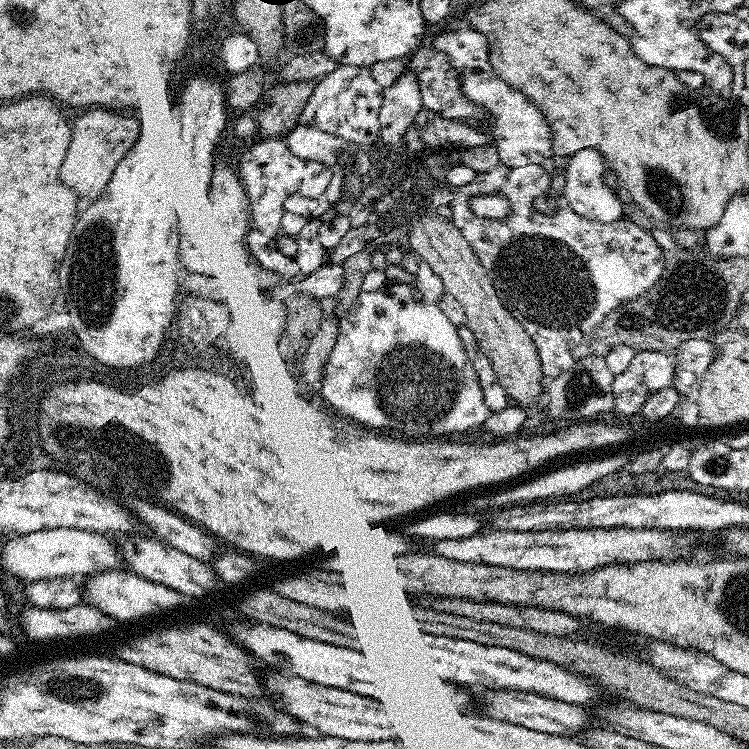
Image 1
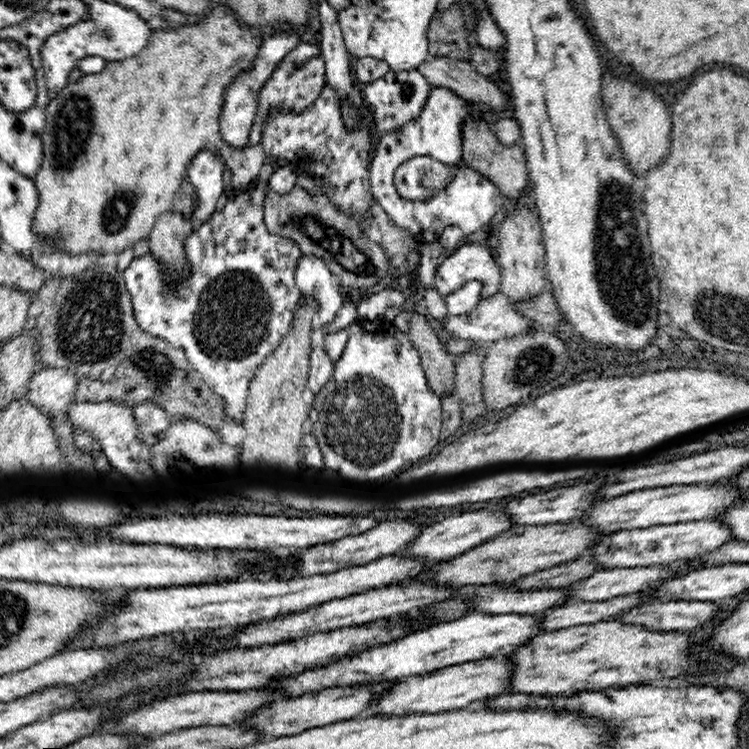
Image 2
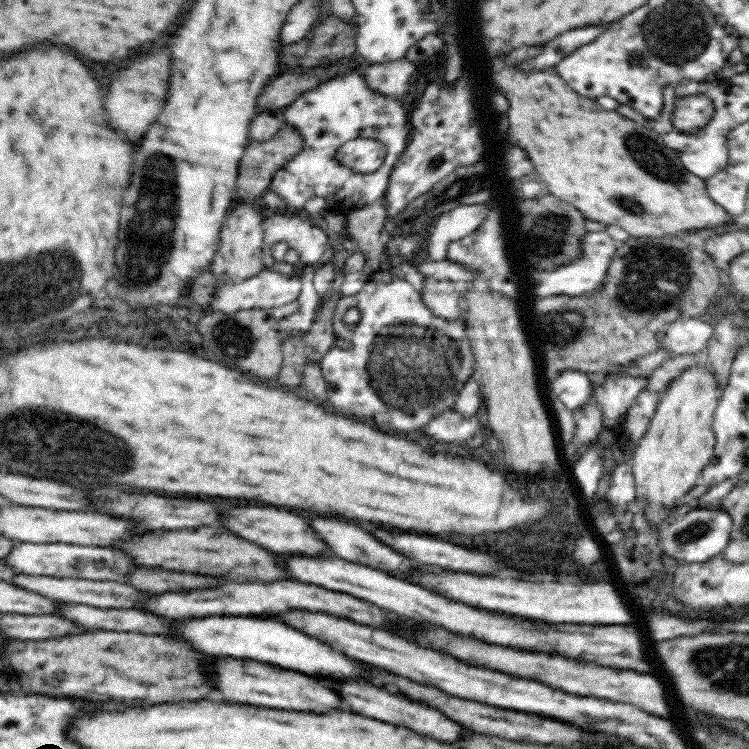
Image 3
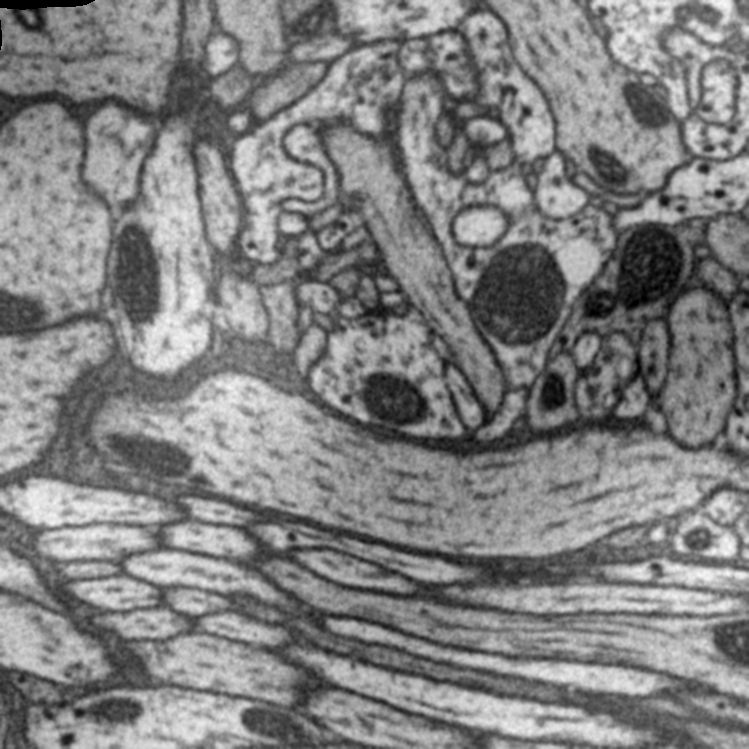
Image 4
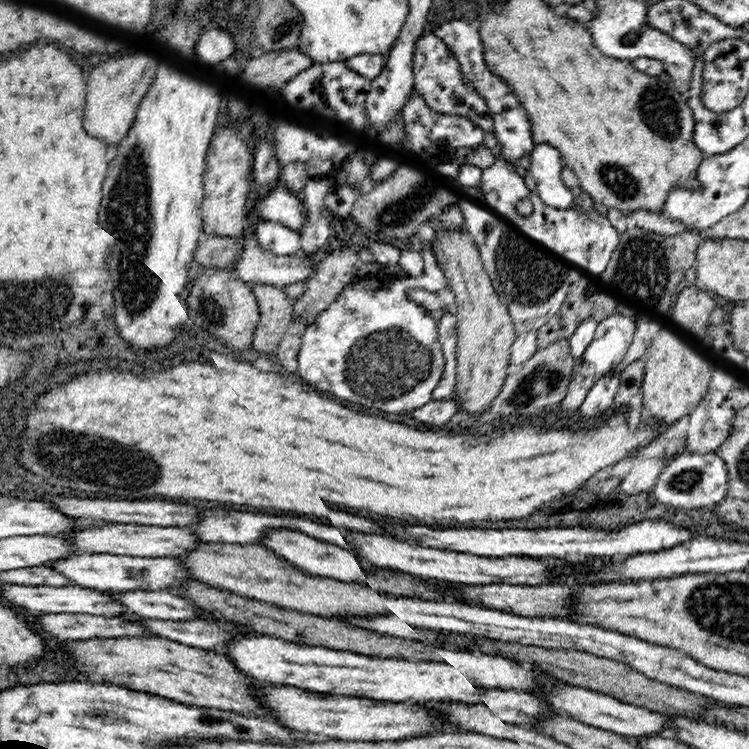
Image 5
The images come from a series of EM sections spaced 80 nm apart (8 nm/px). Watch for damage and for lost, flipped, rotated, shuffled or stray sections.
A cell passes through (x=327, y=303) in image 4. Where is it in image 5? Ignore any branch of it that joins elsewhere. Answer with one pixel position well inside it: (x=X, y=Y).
(x=256, y=266)

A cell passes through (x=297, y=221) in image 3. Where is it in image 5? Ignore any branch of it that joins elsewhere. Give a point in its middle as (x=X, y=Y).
(x=280, y=204)

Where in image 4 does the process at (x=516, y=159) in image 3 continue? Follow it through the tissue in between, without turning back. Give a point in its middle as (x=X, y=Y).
(x=555, y=195)

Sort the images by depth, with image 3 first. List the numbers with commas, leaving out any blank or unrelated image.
3, 2, 5, 1, 4

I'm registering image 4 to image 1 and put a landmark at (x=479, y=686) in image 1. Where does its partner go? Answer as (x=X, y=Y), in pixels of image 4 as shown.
(x=433, y=721)

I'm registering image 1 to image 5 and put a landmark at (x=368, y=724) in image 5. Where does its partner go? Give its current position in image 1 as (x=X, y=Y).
(x=324, y=714)

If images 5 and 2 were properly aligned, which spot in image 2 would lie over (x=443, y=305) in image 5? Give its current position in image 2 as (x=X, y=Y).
(x=324, y=353)

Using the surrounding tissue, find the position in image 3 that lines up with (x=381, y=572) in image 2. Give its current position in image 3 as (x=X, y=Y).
(x=374, y=585)

